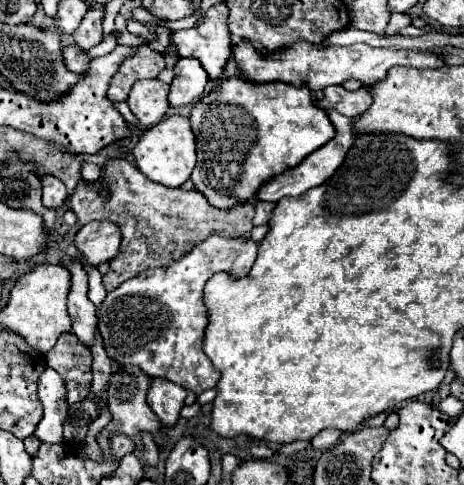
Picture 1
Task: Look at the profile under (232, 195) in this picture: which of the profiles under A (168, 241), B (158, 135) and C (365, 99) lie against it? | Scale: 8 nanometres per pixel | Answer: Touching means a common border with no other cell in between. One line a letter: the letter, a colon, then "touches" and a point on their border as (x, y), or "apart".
A: touches (219, 207)
B: touches (195, 146)
C: touches (321, 107)

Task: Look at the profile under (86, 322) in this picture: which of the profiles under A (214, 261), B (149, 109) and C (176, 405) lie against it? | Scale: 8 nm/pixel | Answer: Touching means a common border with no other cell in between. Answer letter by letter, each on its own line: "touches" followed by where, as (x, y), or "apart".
A: touches (96, 320)
B: apart
C: apart

